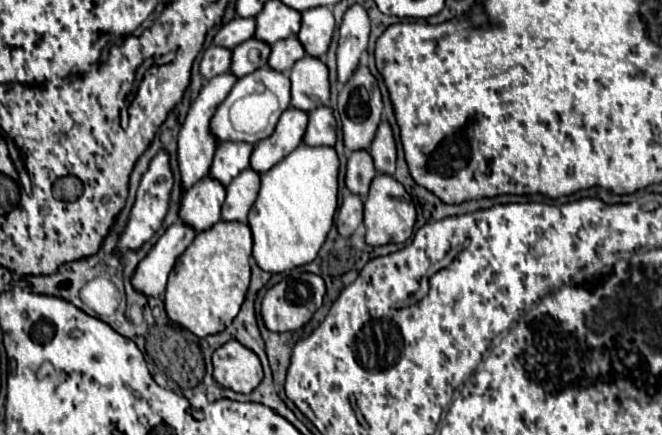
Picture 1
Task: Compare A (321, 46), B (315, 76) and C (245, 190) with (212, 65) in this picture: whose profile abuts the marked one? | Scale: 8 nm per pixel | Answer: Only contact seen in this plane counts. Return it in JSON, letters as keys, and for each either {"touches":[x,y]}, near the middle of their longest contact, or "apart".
{"A":"apart","B":"apart","C":"apart"}

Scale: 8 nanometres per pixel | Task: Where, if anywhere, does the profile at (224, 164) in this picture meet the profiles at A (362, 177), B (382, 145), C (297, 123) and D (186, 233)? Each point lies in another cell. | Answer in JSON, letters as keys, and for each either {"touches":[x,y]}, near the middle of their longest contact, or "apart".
{"A":"apart","B":"apart","C":{"touches":[250,155]},"D":"apart"}

